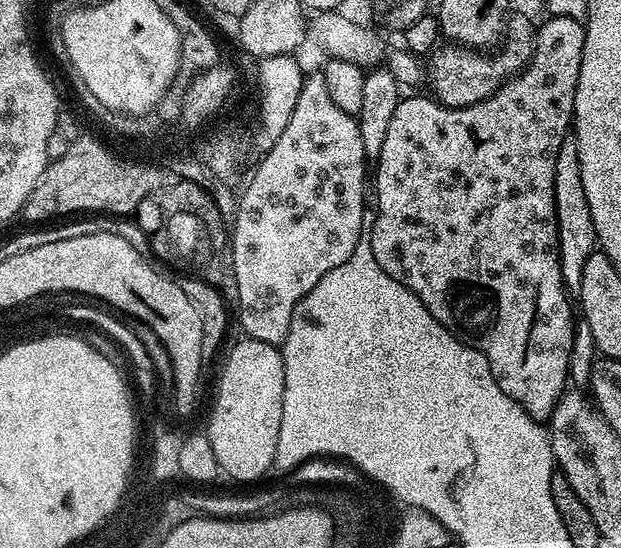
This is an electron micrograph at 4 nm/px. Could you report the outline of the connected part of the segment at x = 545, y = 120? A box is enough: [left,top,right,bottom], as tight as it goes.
[370,16,584,422]

